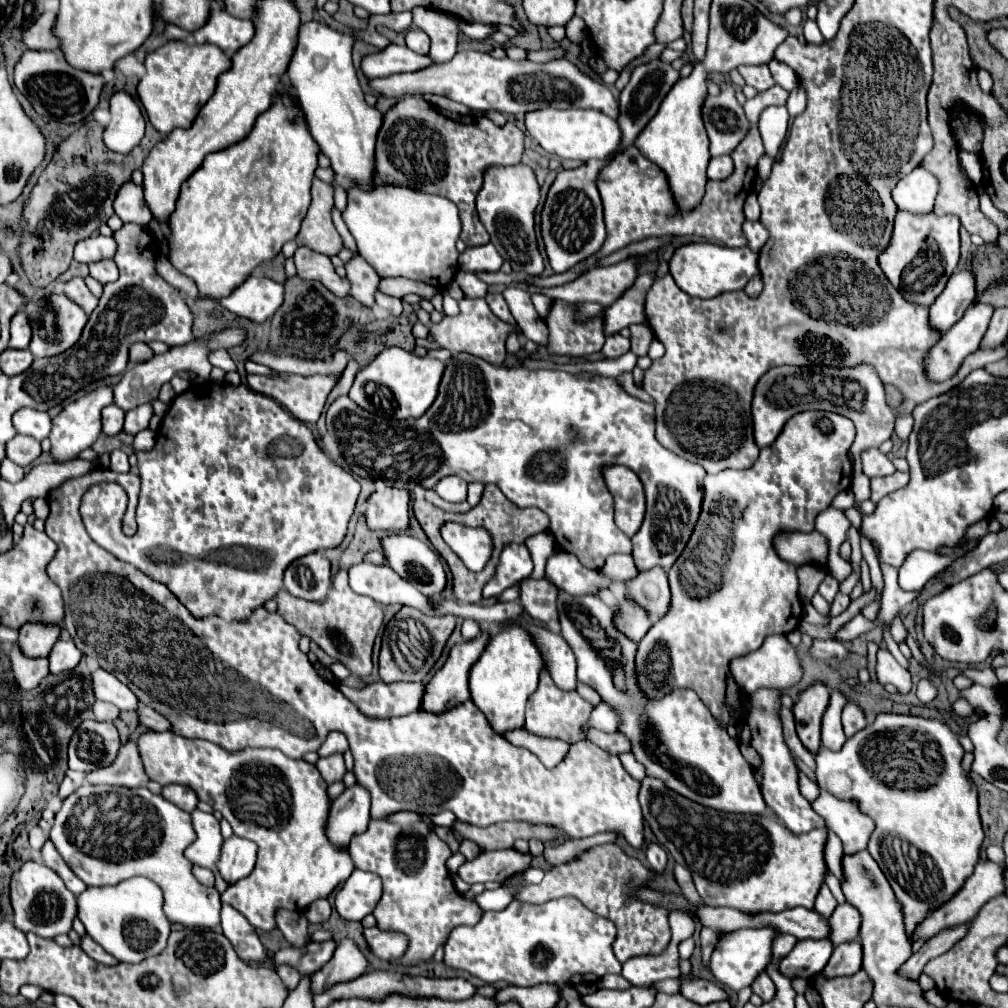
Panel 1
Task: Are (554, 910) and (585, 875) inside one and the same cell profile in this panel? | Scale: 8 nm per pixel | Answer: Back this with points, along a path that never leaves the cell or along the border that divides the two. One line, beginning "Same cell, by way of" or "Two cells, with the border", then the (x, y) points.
Two cells, with the border (515, 899), (520, 902), (538, 905), (563, 897), (573, 897), (573, 899), (579, 900), (584, 904), (589, 911), (611, 920), (615, 925)

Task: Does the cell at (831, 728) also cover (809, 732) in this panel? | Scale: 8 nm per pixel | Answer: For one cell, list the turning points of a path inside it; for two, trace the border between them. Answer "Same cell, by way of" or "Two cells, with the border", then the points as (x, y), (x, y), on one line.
Two cells, with the border (821, 745), (821, 719), (823, 718), (826, 708), (829, 706), (829, 699), (832, 690)

